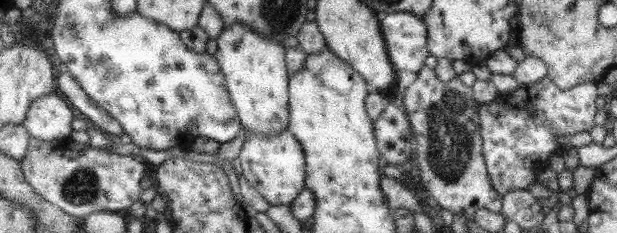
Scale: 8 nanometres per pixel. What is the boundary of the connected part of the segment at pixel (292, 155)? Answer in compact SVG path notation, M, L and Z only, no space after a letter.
M288 128L271 136L249 135L239 157L244 177L273 206L292 204L306 188L306 151Z

